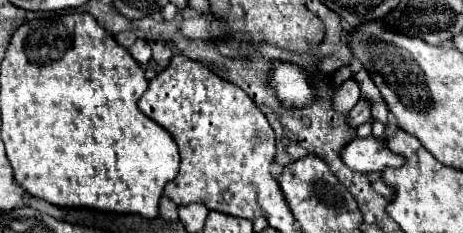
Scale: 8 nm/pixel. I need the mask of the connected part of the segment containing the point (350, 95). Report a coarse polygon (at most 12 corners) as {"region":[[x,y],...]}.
{"region":[[347,79],[337,87],[332,105],[348,114],[359,101],[359,85]]}

